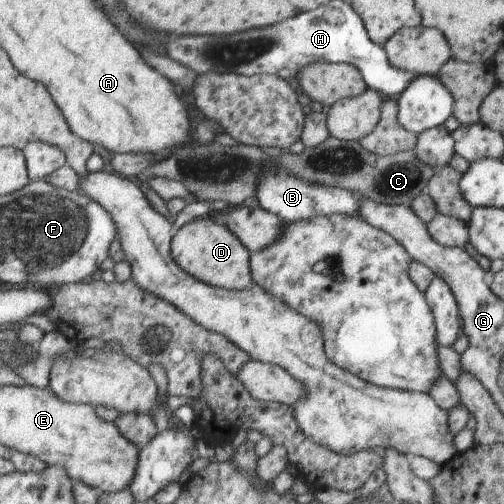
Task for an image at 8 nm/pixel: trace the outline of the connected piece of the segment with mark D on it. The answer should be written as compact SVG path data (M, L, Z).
M195 218L175 231L172 255L184 271L199 281L233 291L250 289L254 284L250 250L225 225L205 218Z

